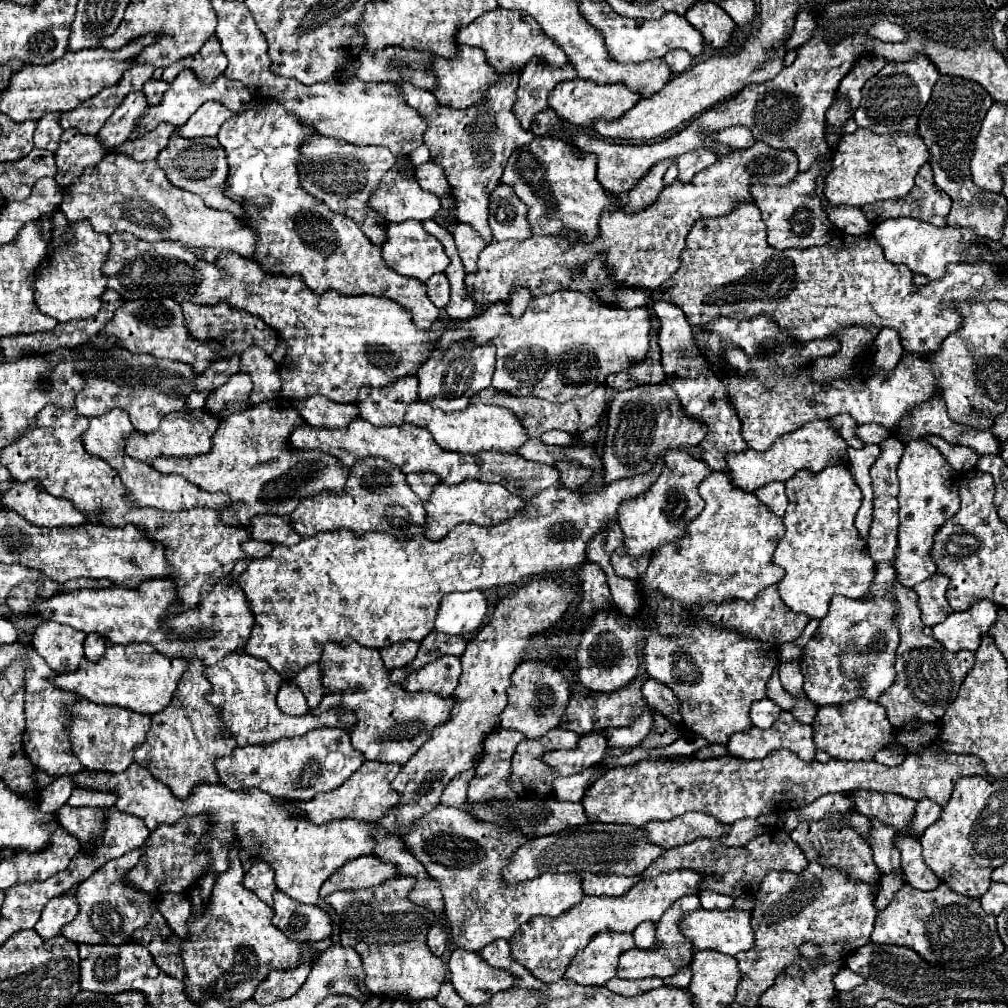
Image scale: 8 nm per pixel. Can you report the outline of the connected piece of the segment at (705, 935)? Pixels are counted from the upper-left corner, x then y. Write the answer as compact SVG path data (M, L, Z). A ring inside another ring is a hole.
M697 909L693 913L689 913L683 921L681 921L681 931L693 941L695 951L701 949L715 949L721 953L741 953L747 951L749 947L753 947L755 943L755 935L751 929L751 913L743 911L743 909L713 909L713 911L705 911L705 909Z

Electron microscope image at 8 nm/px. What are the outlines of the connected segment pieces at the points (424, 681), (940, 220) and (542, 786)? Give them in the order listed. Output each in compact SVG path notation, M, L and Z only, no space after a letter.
M445 655L439 661L429 663L427 667L413 671L403 687L407 691L433 691L443 697L451 697L461 675L461 663L455 655Z
M925 163L915 177L915 187L905 197L897 201L879 201L877 205L865 205L863 213L873 225L893 217L913 217L935 227L943 227L949 209L949 195L937 189L933 181L931 163Z
M561 727L551 729L545 737L539 737L533 741L529 741L529 739L521 741L513 755L513 771L509 775L509 787L515 793L519 793L519 797L523 797L523 799L545 801L549 795L553 797L553 781L559 777L559 773L543 761L543 755L549 751L555 751L555 749L575 749L577 743L579 743L579 735L575 735L573 731L565 731Z

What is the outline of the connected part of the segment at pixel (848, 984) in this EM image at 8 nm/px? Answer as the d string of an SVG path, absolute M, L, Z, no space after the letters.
M841 967L837 971L837 975L833 977L833 983L835 983L835 989L837 991L849 991L849 989L861 985L863 983L863 977L857 975L857 973L853 973L849 967Z

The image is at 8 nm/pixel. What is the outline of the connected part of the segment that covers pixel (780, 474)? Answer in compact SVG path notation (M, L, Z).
M817 419L807 423L805 427L779 437L767 451L753 451L747 449L739 455L729 455L727 457L727 473L729 479L735 487L753 493L755 489L767 485L769 481L787 481L795 475L795 471L799 469L809 469L809 471L821 471L829 465L849 465L849 457L847 453L847 443L845 439L839 435L839 431L831 425L831 419Z

